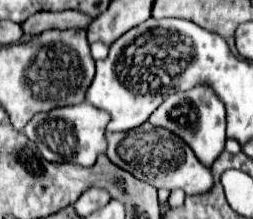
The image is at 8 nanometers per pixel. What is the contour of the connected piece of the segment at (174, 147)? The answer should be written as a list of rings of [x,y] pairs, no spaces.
[[[145,122],[141,128],[129,130],[125,134],[107,132],[107,142],[109,142],[107,156],[113,164],[131,172],[139,180],[151,182],[155,188],[167,190],[181,188],[187,196],[193,196],[203,194],[213,186],[211,170],[207,166],[201,166],[195,154],[189,152],[189,146],[185,146],[185,142],[181,142],[181,138],[177,138],[169,130],[159,130],[155,126],[149,126],[149,122]]]

